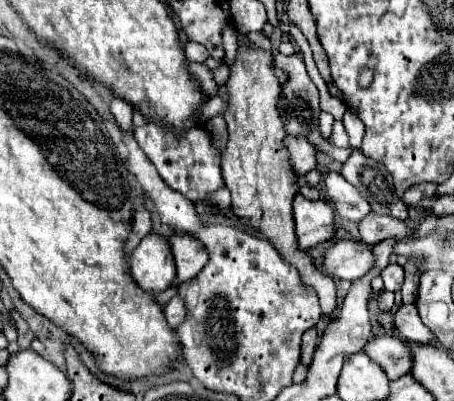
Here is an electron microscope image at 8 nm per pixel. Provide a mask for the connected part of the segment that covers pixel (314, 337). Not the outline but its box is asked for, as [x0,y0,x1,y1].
[300,327,318,367]

